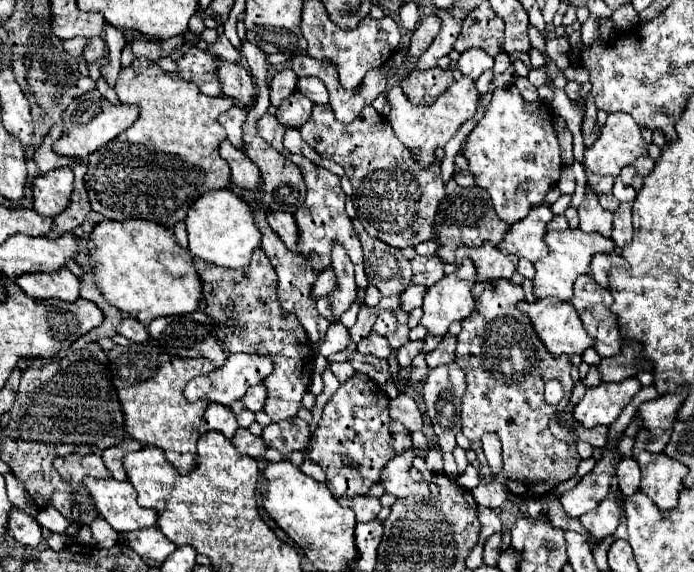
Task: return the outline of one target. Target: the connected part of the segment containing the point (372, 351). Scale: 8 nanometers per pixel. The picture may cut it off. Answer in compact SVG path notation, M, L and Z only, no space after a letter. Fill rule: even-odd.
M369 333L367 339L357 343L357 351L363 355L375 355L379 359L389 359L393 349L389 347L389 341L377 333Z

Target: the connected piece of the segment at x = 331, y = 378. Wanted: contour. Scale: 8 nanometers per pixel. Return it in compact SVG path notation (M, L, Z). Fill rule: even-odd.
M327 363L327 367L323 369L323 382L324 388L321 395L317 395L317 401L315 401L315 407L313 407L313 421L311 421L311 433L315 431L315 427L317 427L317 423L319 423L319 419L321 419L321 411L323 411L323 407L325 407L325 403L333 397L333 394L340 387L339 381L337 381L337 377L331 373L331 365Z

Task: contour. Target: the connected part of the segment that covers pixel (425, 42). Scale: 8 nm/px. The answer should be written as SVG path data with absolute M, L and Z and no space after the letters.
M437 15L425 17L419 23L419 27L413 31L413 37L411 37L411 43L409 43L409 57L417 59L433 43L439 29L441 29L441 19L437 19Z

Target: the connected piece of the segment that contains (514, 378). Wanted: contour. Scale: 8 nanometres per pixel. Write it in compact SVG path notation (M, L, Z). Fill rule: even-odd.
M493 279L493 281L475 283L471 293L475 297L475 311L471 317L463 319L463 329L457 335L457 351L455 351L455 361L467 373L467 391L463 395L463 407L461 407L461 423L463 423L461 431L473 443L473 451L481 461L479 475L483 483L493 483L493 481L503 483L511 493L521 497L545 495L551 489L555 489L559 483L571 479L581 461L576 445L561 443L551 435L547 427L551 411L561 411L569 403L569 395L573 389L573 379L571 379L573 365L569 361L569 355L561 355L559 359L553 359L553 355L545 351L545 345L541 343L541 339L537 339L537 333L533 331L533 325L529 323L527 315L517 311L517 303L525 299L521 285L515 285L513 281L507 281L507 279ZM549 379L557 379L565 391L565 397L559 401L557 407L547 405L543 397L545 381ZM487 431L495 431L503 443L503 469L497 475L489 471L489 463L481 449L481 435Z

